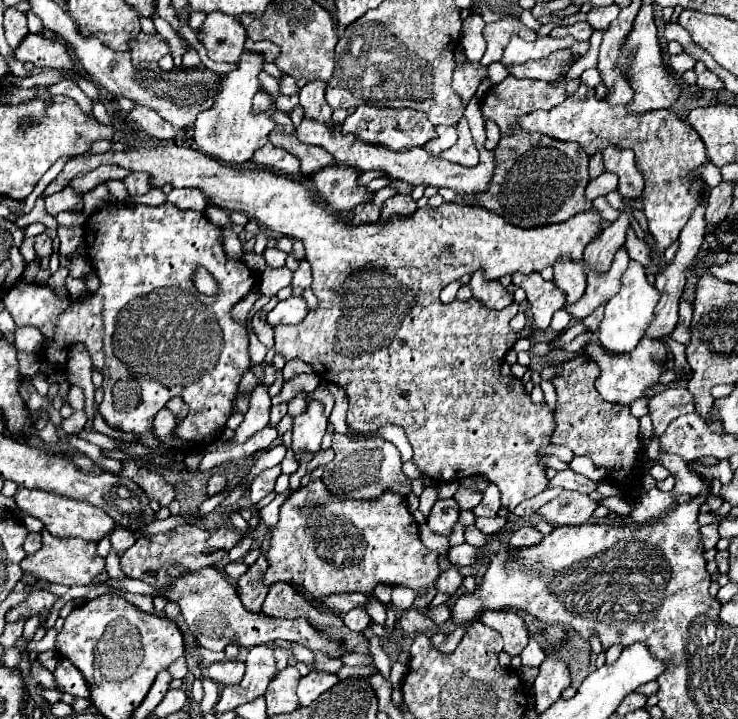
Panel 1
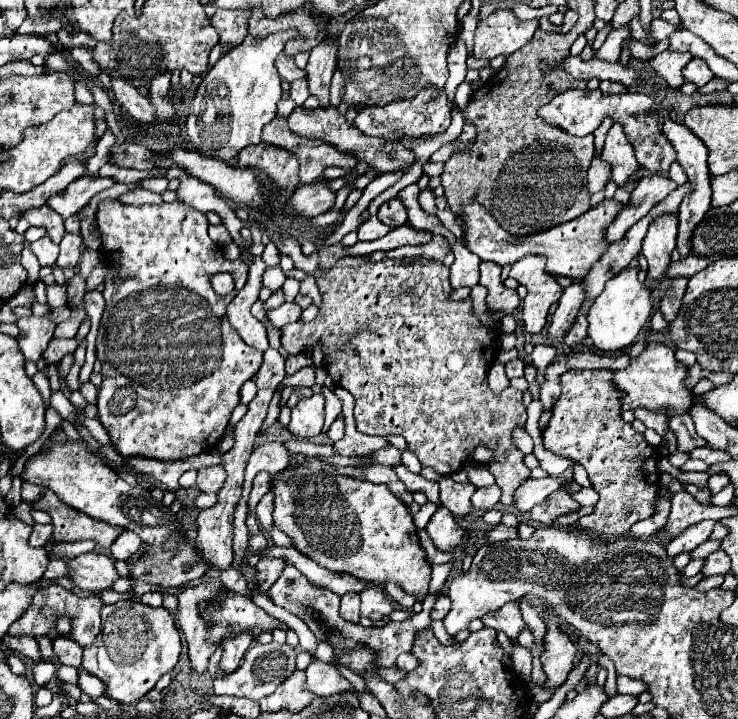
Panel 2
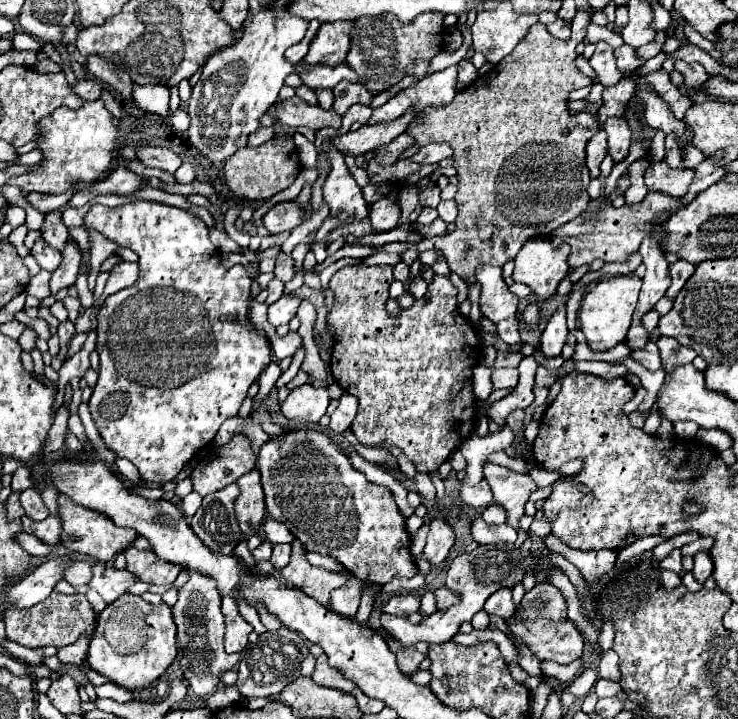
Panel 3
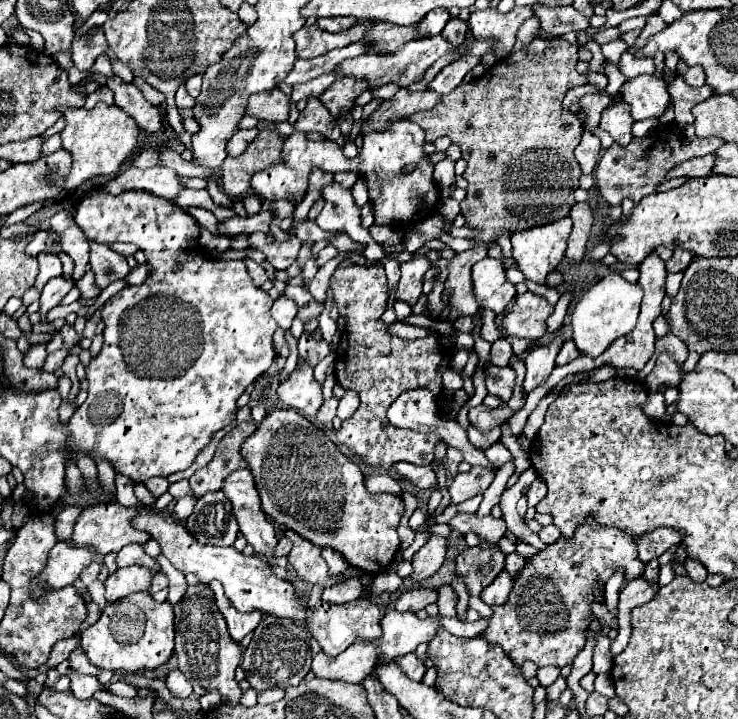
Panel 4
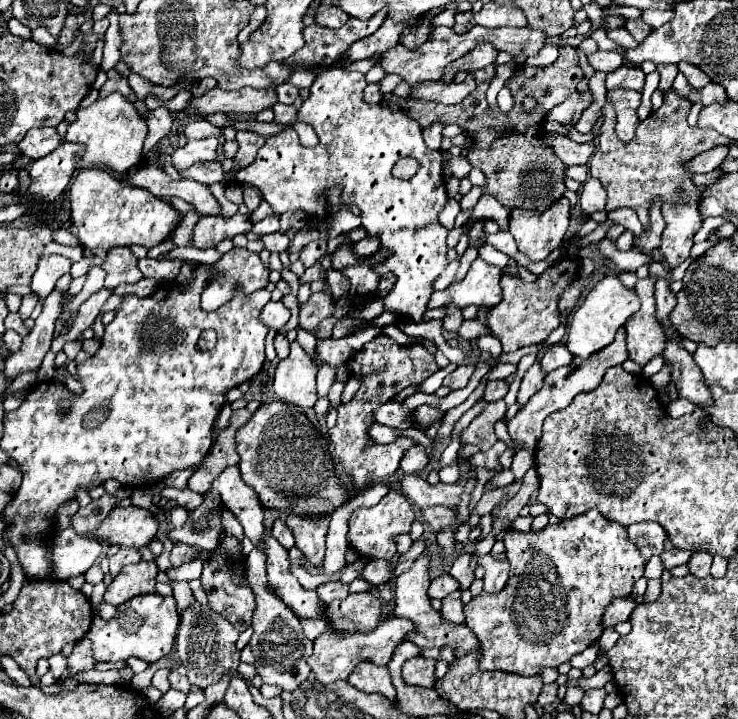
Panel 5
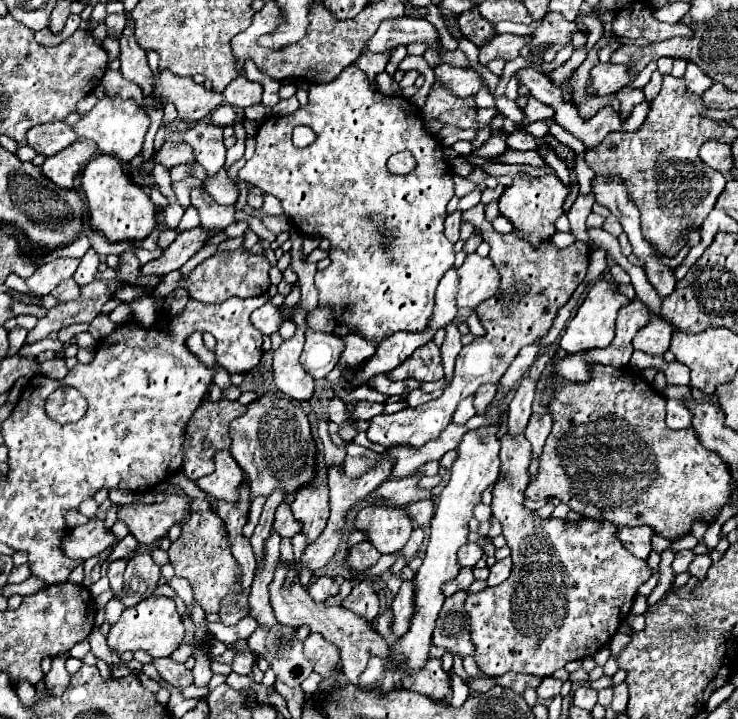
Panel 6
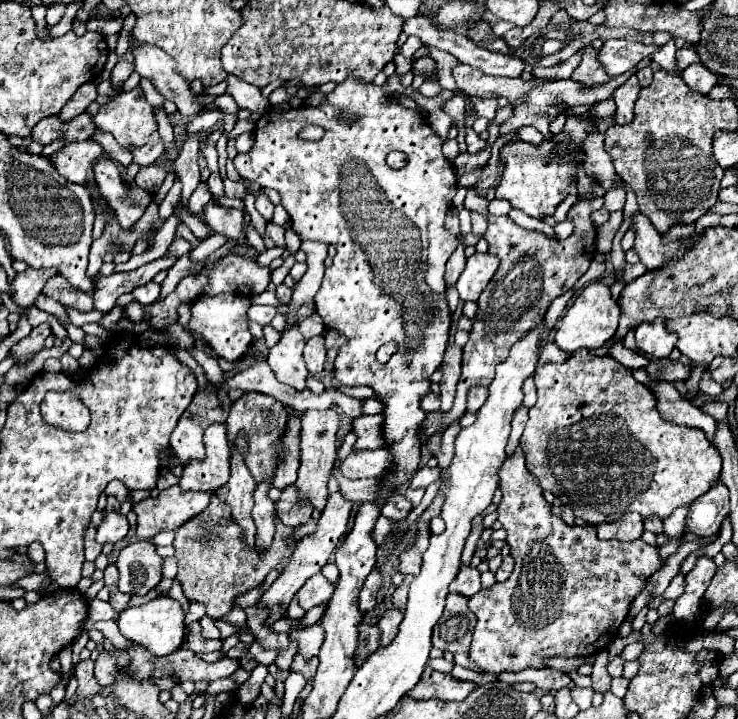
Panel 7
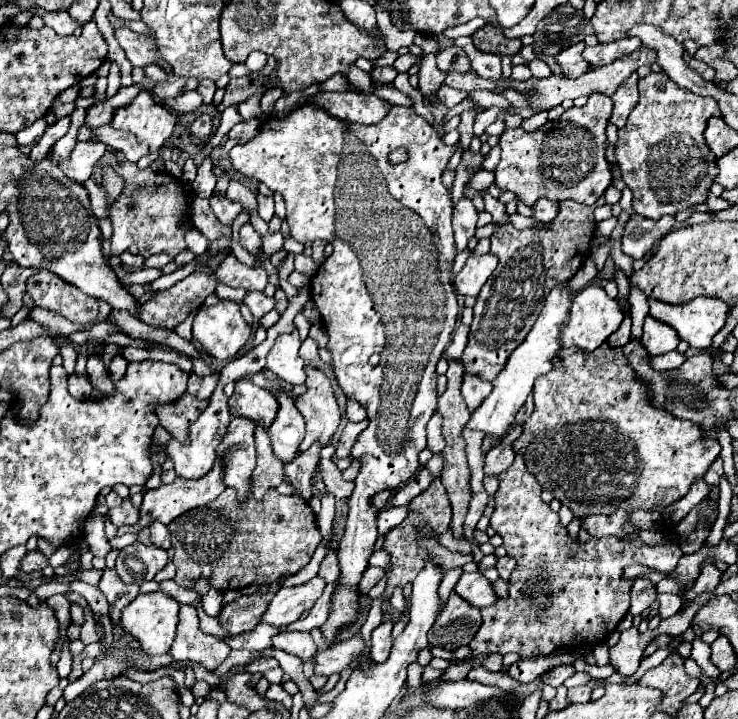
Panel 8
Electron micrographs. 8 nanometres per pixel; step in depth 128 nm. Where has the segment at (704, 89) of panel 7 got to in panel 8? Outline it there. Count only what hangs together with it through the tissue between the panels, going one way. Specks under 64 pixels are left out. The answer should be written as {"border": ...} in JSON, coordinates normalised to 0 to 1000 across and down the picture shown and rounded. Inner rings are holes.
{"border":[[[930,75],[930,86],[935,89],[935,95],[940,95],[949,106],[954,106],[957,111],[967,111],[967,97],[965,97],[965,92],[959,92],[957,86],[951,86],[951,83],[943,83],[940,78],[935,78],[935,75]]]}

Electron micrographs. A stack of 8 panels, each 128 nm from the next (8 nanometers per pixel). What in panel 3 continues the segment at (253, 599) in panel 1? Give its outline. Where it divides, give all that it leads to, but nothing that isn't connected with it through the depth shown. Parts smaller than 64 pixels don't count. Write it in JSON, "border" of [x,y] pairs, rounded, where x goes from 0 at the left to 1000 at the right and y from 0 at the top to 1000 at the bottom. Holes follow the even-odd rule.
{"border":[[[374,757],[366,782],[374,787],[374,793],[382,793],[393,782],[393,757]]]}

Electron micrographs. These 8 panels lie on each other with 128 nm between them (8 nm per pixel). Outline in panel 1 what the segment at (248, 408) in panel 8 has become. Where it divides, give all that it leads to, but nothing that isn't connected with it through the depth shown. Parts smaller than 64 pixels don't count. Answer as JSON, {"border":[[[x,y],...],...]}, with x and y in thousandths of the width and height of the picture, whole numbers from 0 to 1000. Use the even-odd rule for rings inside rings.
{"border":[[[436,665],[431,668],[420,668],[415,676],[407,676],[404,682],[396,682],[393,690],[388,693],[388,698],[382,701],[379,707],[379,723],[374,729],[374,734],[369,737],[369,754],[366,754],[366,765],[360,768],[360,779],[366,784],[360,801],[358,801],[358,812],[371,812],[371,809],[390,809],[390,812],[404,812],[404,815],[412,815],[415,823],[420,823],[425,832],[439,832],[439,829],[447,829],[447,826],[463,826],[463,823],[491,823],[491,826],[501,826],[507,821],[509,812],[542,812],[542,815],[550,815],[550,818],[558,818],[566,829],[561,834],[561,846],[564,848],[575,848],[583,834],[588,832],[588,809],[591,804],[596,801],[596,793],[593,793],[593,782],[591,782],[593,771],[580,765],[569,745],[566,745],[566,726],[561,723],[561,718],[553,712],[553,704],[550,698],[545,695],[545,690],[539,684],[518,684],[509,695],[461,695],[461,690],[450,690],[450,684],[444,684],[444,679],[439,679],[439,670]]]}

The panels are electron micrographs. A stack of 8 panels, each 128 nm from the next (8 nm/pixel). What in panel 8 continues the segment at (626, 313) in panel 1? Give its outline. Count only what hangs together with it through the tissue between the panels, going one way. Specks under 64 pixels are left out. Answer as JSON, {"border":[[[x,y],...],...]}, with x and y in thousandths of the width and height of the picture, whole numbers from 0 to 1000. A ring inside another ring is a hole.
{"border":[[[799,395],[794,398],[791,403],[786,403],[783,414],[778,414],[778,423],[775,423],[775,437],[772,437],[772,445],[770,451],[764,453],[762,459],[762,481],[764,484],[786,484],[786,487],[794,487],[794,490],[805,490],[816,476],[824,473],[824,467],[837,459],[837,453],[843,451],[846,445],[846,437],[837,426],[835,417],[824,414],[824,409],[818,406],[816,398],[808,398],[808,395]]]}

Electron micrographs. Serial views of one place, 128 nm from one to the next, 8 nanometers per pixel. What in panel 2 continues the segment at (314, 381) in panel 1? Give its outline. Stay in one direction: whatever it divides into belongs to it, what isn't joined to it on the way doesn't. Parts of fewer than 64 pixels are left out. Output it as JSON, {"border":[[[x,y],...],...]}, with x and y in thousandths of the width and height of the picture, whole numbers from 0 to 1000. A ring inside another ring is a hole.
{"border":[[[415,509],[409,515],[404,515],[401,520],[396,523],[388,523],[385,526],[385,537],[423,537],[425,534],[425,509]]]}

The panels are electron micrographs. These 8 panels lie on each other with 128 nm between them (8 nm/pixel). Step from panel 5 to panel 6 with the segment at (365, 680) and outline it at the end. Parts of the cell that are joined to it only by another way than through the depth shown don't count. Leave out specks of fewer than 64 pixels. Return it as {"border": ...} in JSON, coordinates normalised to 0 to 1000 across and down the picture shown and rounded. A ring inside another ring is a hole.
{"border":[[[377,784],[374,793],[371,793],[371,807],[366,812],[366,837],[369,837],[369,846],[371,846],[374,862],[379,868],[398,871],[398,873],[407,873],[412,868],[412,871],[420,873],[420,879],[434,879],[444,893],[455,896],[461,901],[463,935],[469,937],[469,943],[472,943],[474,951],[485,954],[485,940],[493,935],[499,918],[504,912],[515,912],[515,915],[526,912],[526,896],[523,896],[523,890],[512,882],[512,876],[501,865],[491,862],[488,857],[482,857],[472,846],[466,846],[466,843],[439,843],[436,837],[425,837],[417,829],[415,818],[407,815],[407,809],[401,809],[393,818],[388,818],[385,815],[385,804],[390,798],[390,790],[393,787]]]}

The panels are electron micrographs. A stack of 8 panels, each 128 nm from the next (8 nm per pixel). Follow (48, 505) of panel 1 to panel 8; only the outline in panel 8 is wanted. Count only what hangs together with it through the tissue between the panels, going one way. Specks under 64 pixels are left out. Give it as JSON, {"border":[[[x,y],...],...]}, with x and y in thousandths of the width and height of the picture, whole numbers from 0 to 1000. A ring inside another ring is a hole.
{"border":[[[295,634],[293,643],[290,643],[290,651],[282,659],[276,659],[271,668],[244,668],[244,665],[238,665],[233,673],[217,673],[209,682],[198,682],[192,709],[190,709],[190,726],[179,732],[163,733],[159,736],[159,745],[165,745],[173,740],[187,741],[187,737],[198,734],[209,723],[217,723],[220,729],[230,729],[244,715],[249,715],[260,707],[268,707],[268,704],[279,704],[285,695],[290,695],[295,687],[301,687],[304,679],[306,679],[304,676],[304,643]]]}

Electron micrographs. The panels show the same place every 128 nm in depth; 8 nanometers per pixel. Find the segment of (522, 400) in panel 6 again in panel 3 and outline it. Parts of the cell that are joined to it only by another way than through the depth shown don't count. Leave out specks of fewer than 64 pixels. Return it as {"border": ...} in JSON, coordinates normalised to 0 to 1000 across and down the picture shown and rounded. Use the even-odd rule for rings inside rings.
{"border":[[[759,428],[751,434],[751,439],[743,445],[737,462],[734,462],[734,478],[732,490],[740,498],[753,498],[759,495],[770,467],[770,453],[767,453],[767,428]]]}

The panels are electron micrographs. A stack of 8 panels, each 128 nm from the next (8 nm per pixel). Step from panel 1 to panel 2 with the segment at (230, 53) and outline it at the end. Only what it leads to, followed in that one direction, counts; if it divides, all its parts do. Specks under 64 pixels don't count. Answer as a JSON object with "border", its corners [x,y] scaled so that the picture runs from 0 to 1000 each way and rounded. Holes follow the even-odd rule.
{"border":[[[295,14],[285,31],[298,47],[298,58],[320,64],[325,61],[336,47],[336,25],[341,17],[325,17],[325,14]]]}

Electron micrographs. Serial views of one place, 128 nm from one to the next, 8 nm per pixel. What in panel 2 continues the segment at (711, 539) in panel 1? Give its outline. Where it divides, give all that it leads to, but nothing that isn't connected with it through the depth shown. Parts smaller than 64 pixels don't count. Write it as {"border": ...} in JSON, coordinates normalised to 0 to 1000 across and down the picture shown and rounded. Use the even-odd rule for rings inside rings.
{"border":[[[954,723],[946,729],[930,734],[921,745],[916,745],[913,751],[908,751],[905,757],[905,773],[916,773],[921,768],[938,768],[946,757],[957,754],[962,740],[966,739],[969,725]]]}

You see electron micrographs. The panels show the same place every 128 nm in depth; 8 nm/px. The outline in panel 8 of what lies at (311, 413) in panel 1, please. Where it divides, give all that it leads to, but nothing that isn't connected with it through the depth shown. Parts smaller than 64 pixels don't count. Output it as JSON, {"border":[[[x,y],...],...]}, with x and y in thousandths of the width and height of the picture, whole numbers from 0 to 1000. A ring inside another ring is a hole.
{"border":[[[398,459],[393,465],[379,465],[363,492],[360,509],[390,534],[412,534],[415,529],[412,501],[407,498],[404,484],[407,484],[407,470],[404,459]]]}

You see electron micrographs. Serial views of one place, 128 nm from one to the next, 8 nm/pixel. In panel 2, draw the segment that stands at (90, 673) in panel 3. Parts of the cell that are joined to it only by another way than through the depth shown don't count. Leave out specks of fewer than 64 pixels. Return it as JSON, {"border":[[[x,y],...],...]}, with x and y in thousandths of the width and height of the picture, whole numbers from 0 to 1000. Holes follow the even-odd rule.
{"border":[[[79,886],[72,892],[72,903],[80,921],[87,925],[111,926],[112,900],[96,889]]]}

